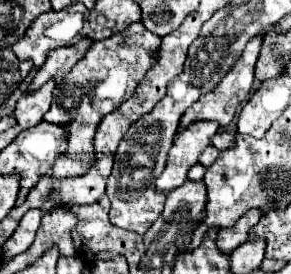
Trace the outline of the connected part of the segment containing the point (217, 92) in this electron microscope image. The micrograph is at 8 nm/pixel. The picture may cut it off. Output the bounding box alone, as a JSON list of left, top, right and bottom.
[177,35,261,133]

